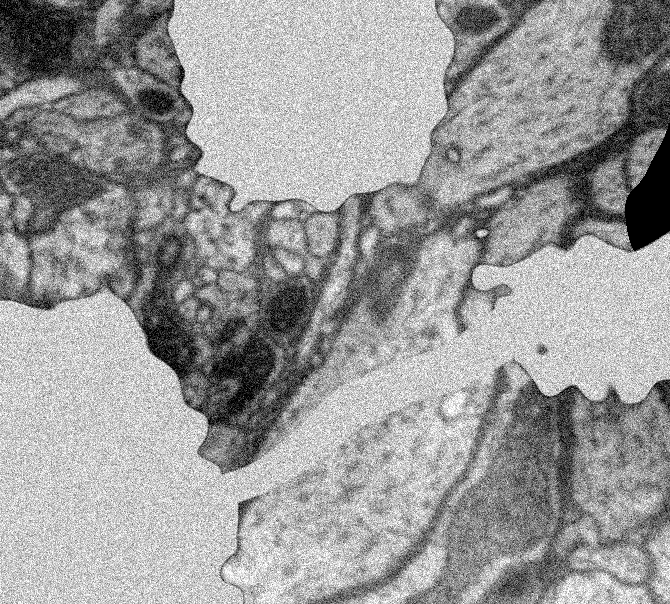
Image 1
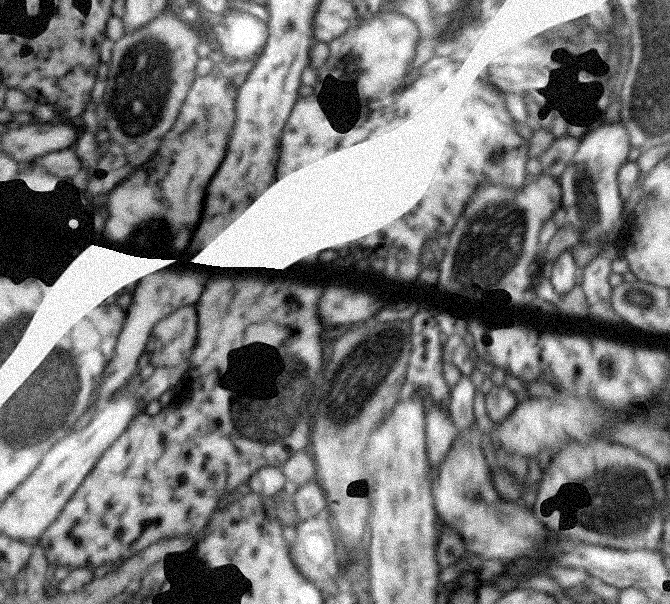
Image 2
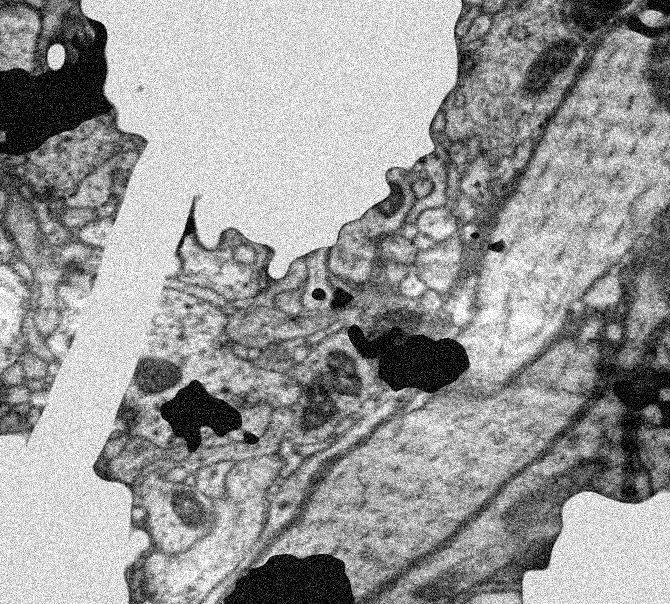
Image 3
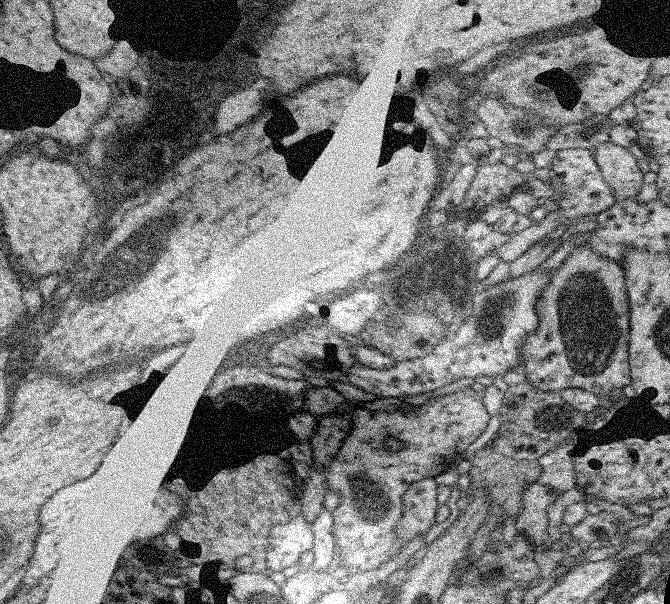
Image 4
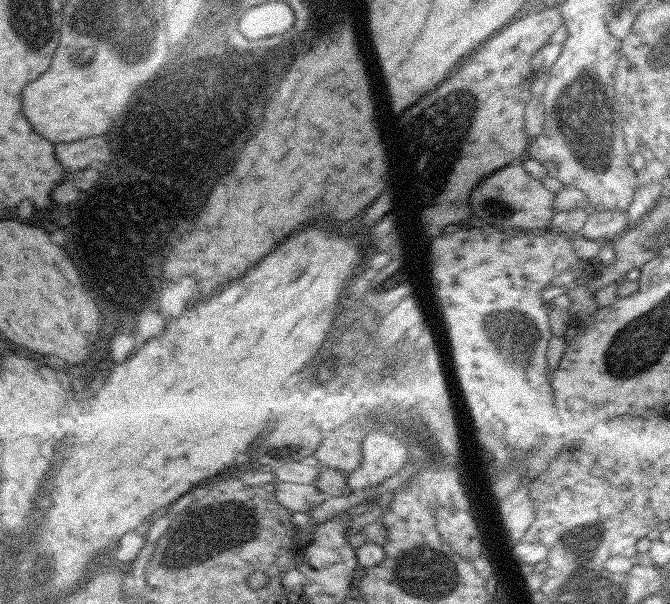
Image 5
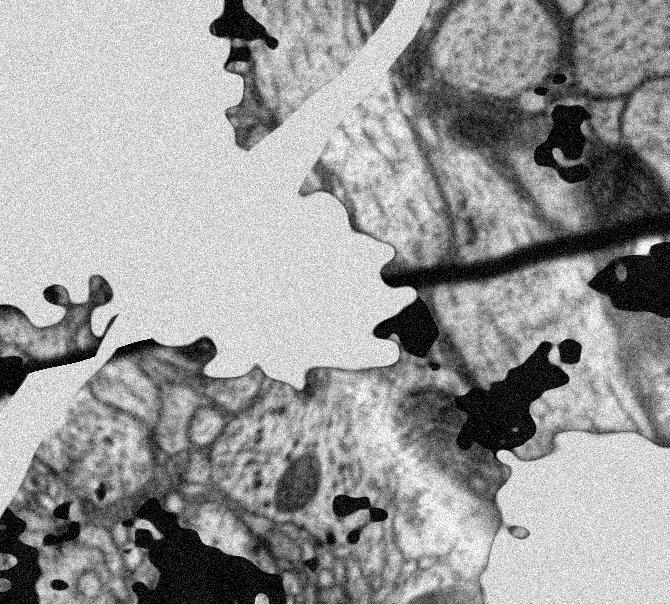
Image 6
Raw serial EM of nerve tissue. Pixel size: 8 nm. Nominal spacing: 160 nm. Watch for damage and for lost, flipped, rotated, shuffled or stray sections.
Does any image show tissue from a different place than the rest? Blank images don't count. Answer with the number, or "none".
2

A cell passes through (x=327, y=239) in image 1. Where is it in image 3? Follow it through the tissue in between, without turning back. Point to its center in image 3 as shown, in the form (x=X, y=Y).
(x=438, y=269)

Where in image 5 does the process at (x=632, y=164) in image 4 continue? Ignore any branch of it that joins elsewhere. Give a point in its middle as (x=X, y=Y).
(x=512, y=201)

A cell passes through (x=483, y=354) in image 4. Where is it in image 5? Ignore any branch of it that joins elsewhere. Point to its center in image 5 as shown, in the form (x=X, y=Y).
(x=383, y=450)

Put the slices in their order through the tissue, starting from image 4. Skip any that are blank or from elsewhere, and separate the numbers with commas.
4, 5, 6, 3, 1

